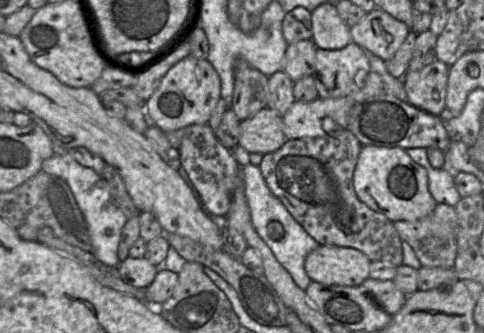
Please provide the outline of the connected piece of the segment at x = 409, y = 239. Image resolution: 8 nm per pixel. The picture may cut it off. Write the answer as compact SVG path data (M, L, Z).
M437 203L433 211L422 219L415 221L394 221L394 227L402 241L406 241L415 252L421 266L453 268L457 256L457 214L455 207Z

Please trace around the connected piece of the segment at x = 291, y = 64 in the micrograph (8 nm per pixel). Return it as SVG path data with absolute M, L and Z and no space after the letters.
M312 39L288 44L284 55L284 71L296 81L306 75L313 75L317 46Z

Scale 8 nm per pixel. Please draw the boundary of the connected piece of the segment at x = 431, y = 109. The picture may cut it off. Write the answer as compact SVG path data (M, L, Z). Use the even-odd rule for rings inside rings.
M434 59L418 71L407 71L402 78L407 102L420 110L440 116L446 109L449 69L450 66Z

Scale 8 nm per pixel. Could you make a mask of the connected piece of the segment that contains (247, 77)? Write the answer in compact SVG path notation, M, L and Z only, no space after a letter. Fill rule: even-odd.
M242 57L234 60L234 89L230 108L240 121L256 114L268 103L268 76Z

